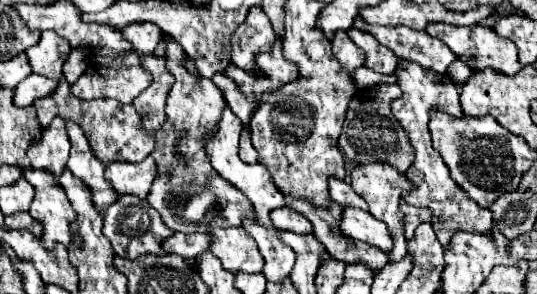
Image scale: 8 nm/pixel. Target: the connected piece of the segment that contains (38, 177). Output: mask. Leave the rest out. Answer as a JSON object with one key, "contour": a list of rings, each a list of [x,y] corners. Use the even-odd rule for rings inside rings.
{"contour":[[[30,168],[24,170],[24,178],[28,178],[36,190],[34,202],[30,206],[30,216],[36,218],[44,228],[44,248],[52,250],[56,244],[64,244],[68,248],[72,242],[80,244],[80,236],[70,228],[70,224],[76,220],[76,212],[72,210],[64,188],[54,182],[54,176],[50,172]]]}

